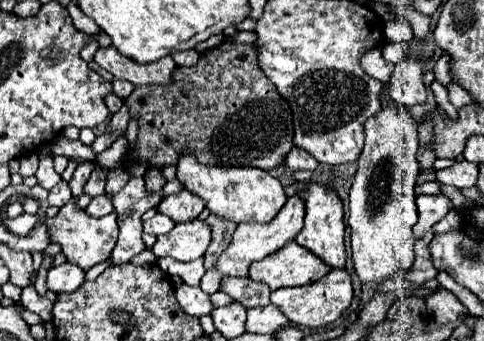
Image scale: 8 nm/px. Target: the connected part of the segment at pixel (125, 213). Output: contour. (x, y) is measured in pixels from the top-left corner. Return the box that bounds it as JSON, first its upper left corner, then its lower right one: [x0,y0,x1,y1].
[111,178,161,264]

